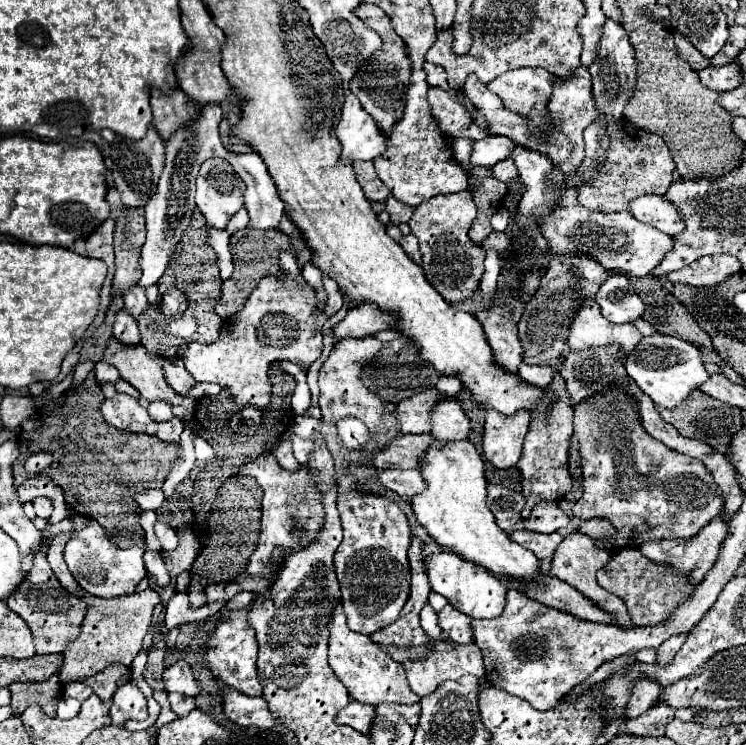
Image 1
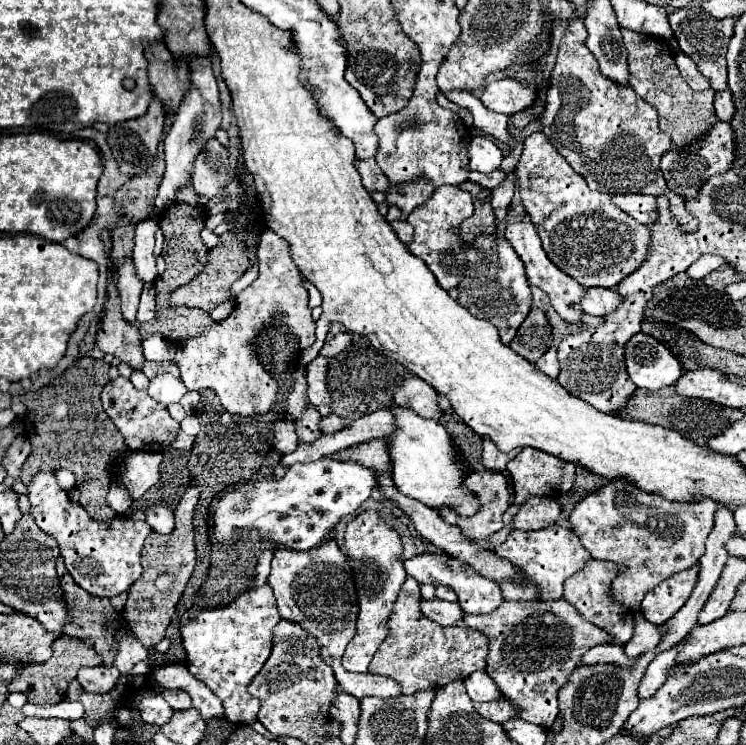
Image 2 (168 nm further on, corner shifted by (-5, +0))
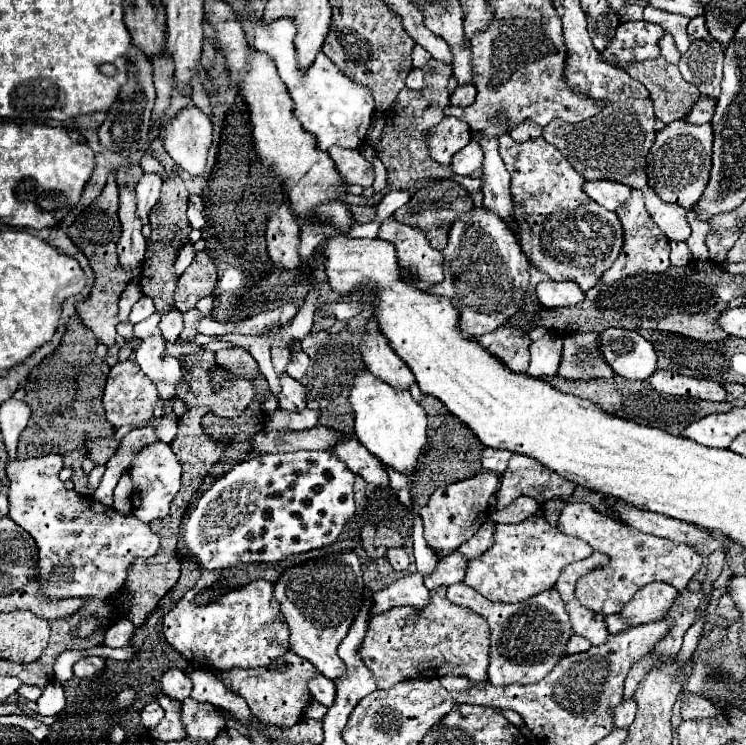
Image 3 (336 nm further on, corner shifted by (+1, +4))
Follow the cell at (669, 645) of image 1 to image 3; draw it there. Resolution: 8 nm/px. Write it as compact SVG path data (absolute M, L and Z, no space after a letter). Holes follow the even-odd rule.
M622 701L614 709L614 727L616 729L628 729L636 717L636 707L638 707L636 701Z

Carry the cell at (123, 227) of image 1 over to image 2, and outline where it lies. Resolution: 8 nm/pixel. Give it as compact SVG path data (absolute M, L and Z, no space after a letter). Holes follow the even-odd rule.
M160 143L152 169L148 169L144 177L130 179L126 185L122 185L116 191L118 211L126 215L126 225L128 223L138 225L140 221L146 221L150 217L150 205L154 205L154 197L158 193L162 173L164 173L164 161L162 161L162 143Z

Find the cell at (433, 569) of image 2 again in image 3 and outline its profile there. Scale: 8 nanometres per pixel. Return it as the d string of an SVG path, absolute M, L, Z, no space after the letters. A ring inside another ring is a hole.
M392 547L386 551L386 559L390 561L390 565L396 569L396 571L406 571L408 569L408 555L404 549L400 547Z

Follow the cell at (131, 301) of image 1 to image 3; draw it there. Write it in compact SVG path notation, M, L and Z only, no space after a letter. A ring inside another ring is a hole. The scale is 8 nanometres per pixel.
M144 173L142 179L136 185L136 195L138 195L138 217L142 223L148 223L148 211L154 207L154 203L160 197L160 187L162 187L162 177L158 173Z

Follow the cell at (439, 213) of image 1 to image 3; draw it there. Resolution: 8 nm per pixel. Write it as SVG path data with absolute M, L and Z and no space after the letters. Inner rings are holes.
M388 217L380 225L376 237L394 245L398 267L404 277L418 277L426 283L442 281L442 253L430 249L430 243L420 229L412 229L404 223L398 223L394 217Z

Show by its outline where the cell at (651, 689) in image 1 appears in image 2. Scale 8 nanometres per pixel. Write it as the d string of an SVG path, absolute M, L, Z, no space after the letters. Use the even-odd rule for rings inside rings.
M596 645L596 649L590 649L584 655L584 665L598 665L598 663L612 663L622 669L634 669L636 659L628 657L624 653L624 647L620 645Z

